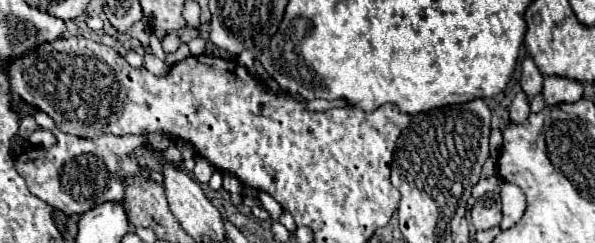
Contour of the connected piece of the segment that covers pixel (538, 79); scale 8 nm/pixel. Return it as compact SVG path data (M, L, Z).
M526 57L526 61L522 63L520 85L522 85L522 91L528 97L528 101L532 101L542 91L542 73L538 71L536 63L530 57Z

